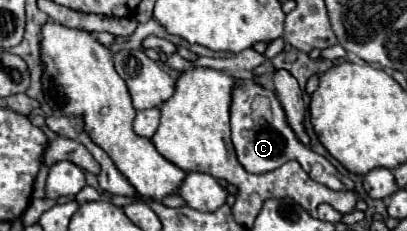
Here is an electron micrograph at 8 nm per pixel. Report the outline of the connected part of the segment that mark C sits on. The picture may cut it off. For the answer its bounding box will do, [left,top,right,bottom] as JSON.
[230,77,354,189]

